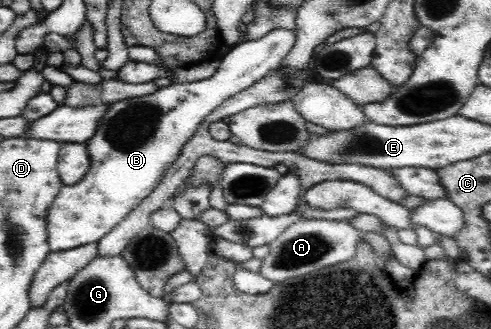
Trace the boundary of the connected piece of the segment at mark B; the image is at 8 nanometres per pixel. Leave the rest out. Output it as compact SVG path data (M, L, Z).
M274 29L257 41L248 41L234 46L228 54L219 58L221 62L212 78L208 77L192 83L172 82L168 86L159 87L152 95L120 99L110 104L102 115L94 135L84 143L90 158L88 172L78 183L70 186L62 185L48 208L46 219L49 249L52 252L61 252L100 241L130 211L138 207L140 201L144 201L158 187L166 171L180 157L184 143L194 137L196 129L202 125L202 121L209 114L212 114L212 111L281 65L294 47L296 35L298 35L296 29Z

